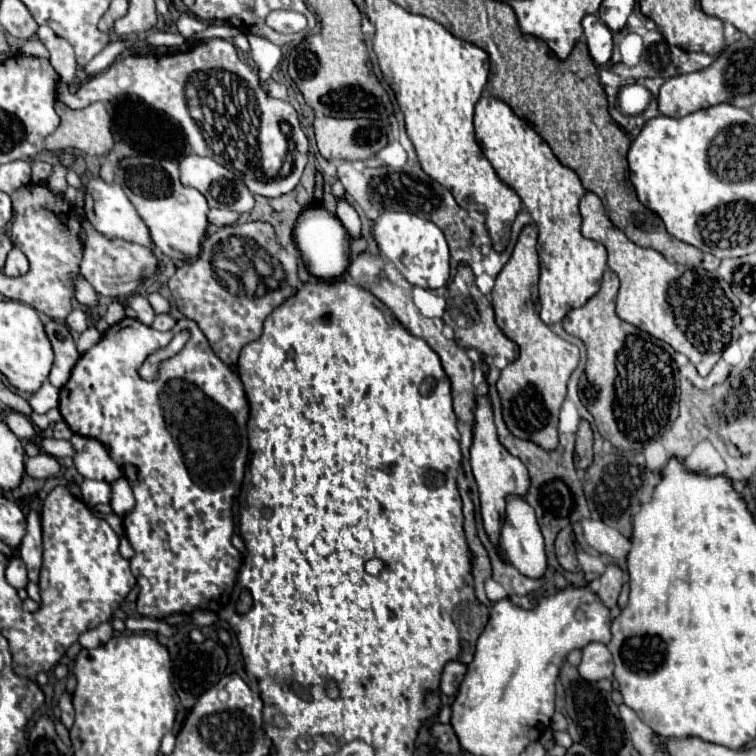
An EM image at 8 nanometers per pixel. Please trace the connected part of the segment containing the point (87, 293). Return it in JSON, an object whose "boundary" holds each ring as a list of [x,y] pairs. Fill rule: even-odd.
{"boundary":[[[72,277],[72,285],[74,285],[74,293],[76,293],[76,299],[78,303],[82,305],[88,305],[88,307],[94,307],[98,301],[96,301],[96,291],[92,289],[92,285],[88,285],[88,281],[84,277]]]}

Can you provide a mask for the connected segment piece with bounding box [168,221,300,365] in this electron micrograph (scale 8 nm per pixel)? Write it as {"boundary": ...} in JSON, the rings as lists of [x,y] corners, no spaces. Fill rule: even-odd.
{"boundary":[[[250,221],[224,227],[222,237],[228,239],[216,241],[216,233],[208,235],[202,241],[202,251],[198,259],[192,263],[184,263],[180,269],[176,269],[176,273],[168,281],[168,287],[176,309],[200,325],[206,339],[210,341],[212,351],[226,365],[236,365],[240,349],[262,335],[264,319],[272,313],[274,307],[278,307],[282,301],[296,293],[296,289],[300,287],[300,279],[296,275],[296,257],[284,251],[284,247],[274,237],[274,229],[266,221]],[[256,263],[262,263],[262,273],[256,269]]]}

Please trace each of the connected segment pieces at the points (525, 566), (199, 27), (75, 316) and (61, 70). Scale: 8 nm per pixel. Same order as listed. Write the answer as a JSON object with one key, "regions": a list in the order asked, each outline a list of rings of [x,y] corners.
{"regions":[[[[508,497],[506,523],[502,527],[502,547],[508,561],[526,577],[542,579],[546,573],[546,553],[534,509],[520,497]]],[[[182,13],[180,19],[176,21],[176,27],[178,27],[178,31],[180,31],[184,37],[194,37],[194,35],[206,31],[208,25],[206,25],[202,19],[198,19],[198,17],[190,15],[190,13]]],[[[74,309],[74,311],[66,317],[66,323],[68,323],[68,327],[70,327],[72,331],[78,331],[78,333],[82,333],[84,329],[88,329],[88,321],[86,321],[86,315],[84,315],[82,309]]],[[[42,25],[36,35],[38,35],[38,39],[46,45],[48,53],[50,53],[50,63],[52,63],[52,67],[58,71],[60,81],[64,81],[64,83],[74,81],[78,65],[76,65],[76,59],[74,59],[74,49],[72,49],[72,45],[70,45],[66,39],[58,37],[58,35],[56,35],[50,27],[46,27],[46,25]]]]}

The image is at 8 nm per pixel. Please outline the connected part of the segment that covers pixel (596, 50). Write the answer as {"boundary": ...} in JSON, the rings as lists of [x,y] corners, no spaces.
{"boundary":[[[586,15],[582,27],[590,57],[596,65],[606,65],[612,55],[612,31],[598,19],[598,15]]]}

